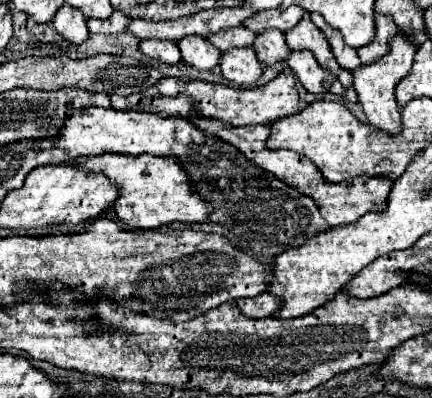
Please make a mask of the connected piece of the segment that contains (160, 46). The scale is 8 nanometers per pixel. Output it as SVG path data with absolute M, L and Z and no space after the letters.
M142 39L140 45L138 45L138 49L140 49L140 53L144 53L144 55L148 55L152 59L158 59L162 63L170 63L170 65L180 63L180 49L172 41Z

